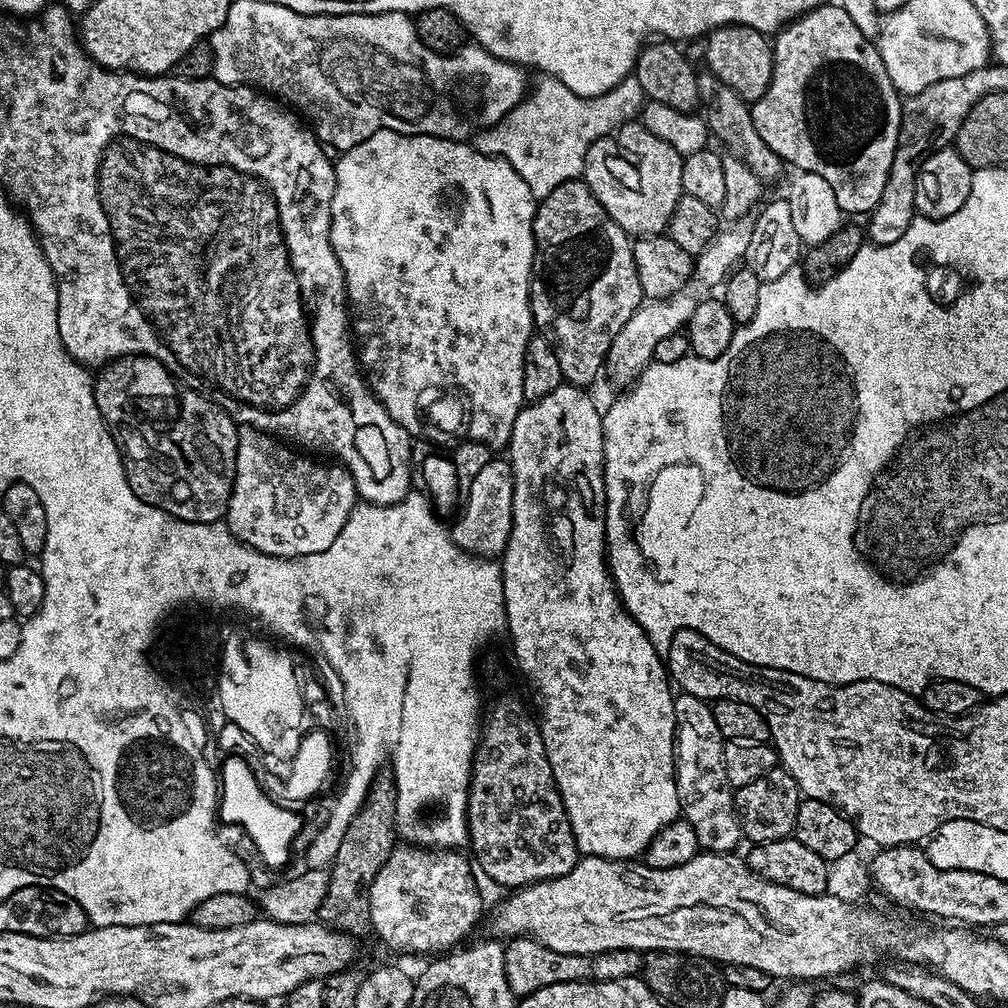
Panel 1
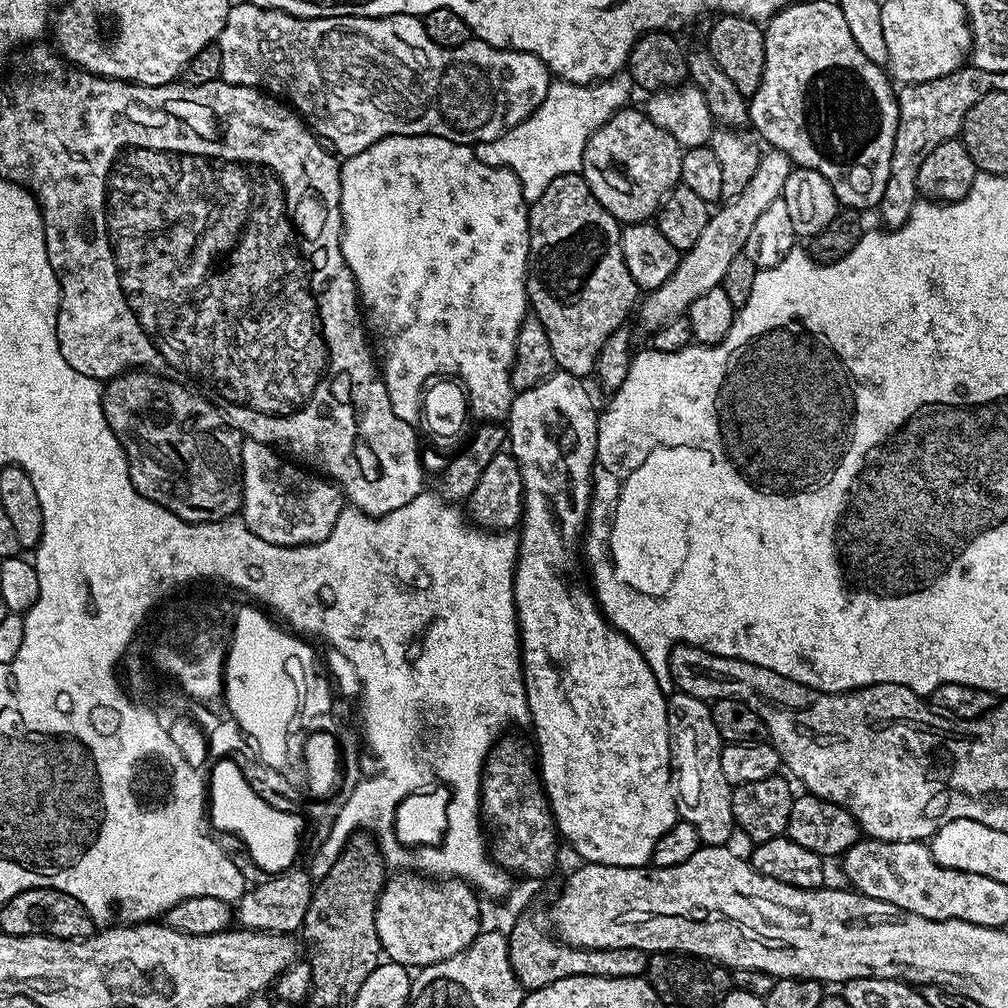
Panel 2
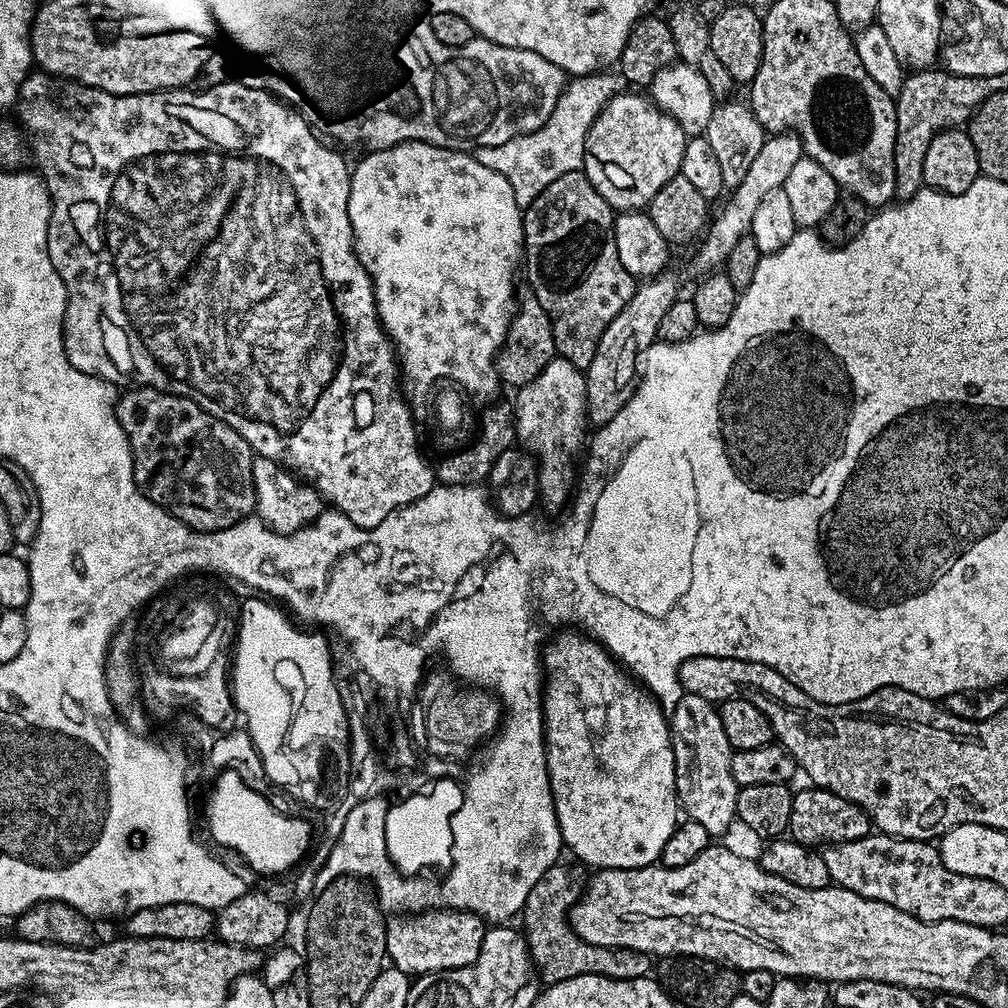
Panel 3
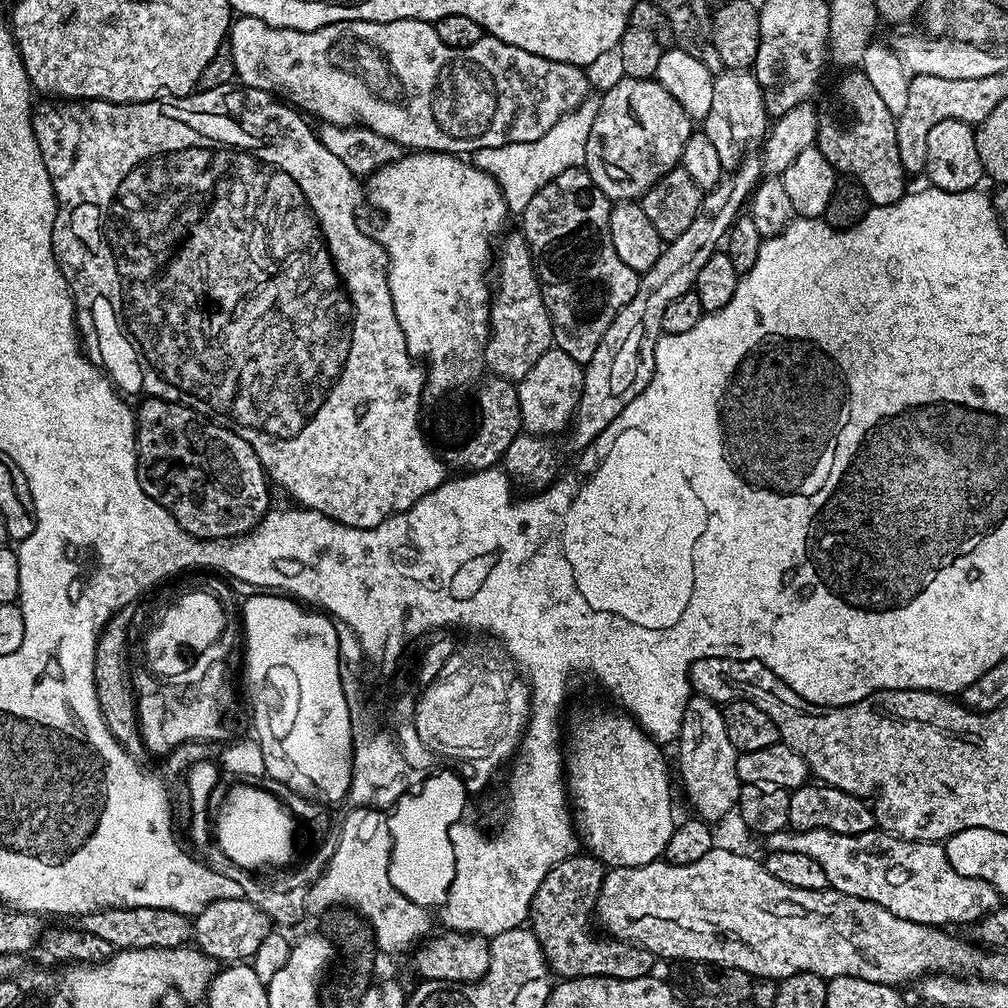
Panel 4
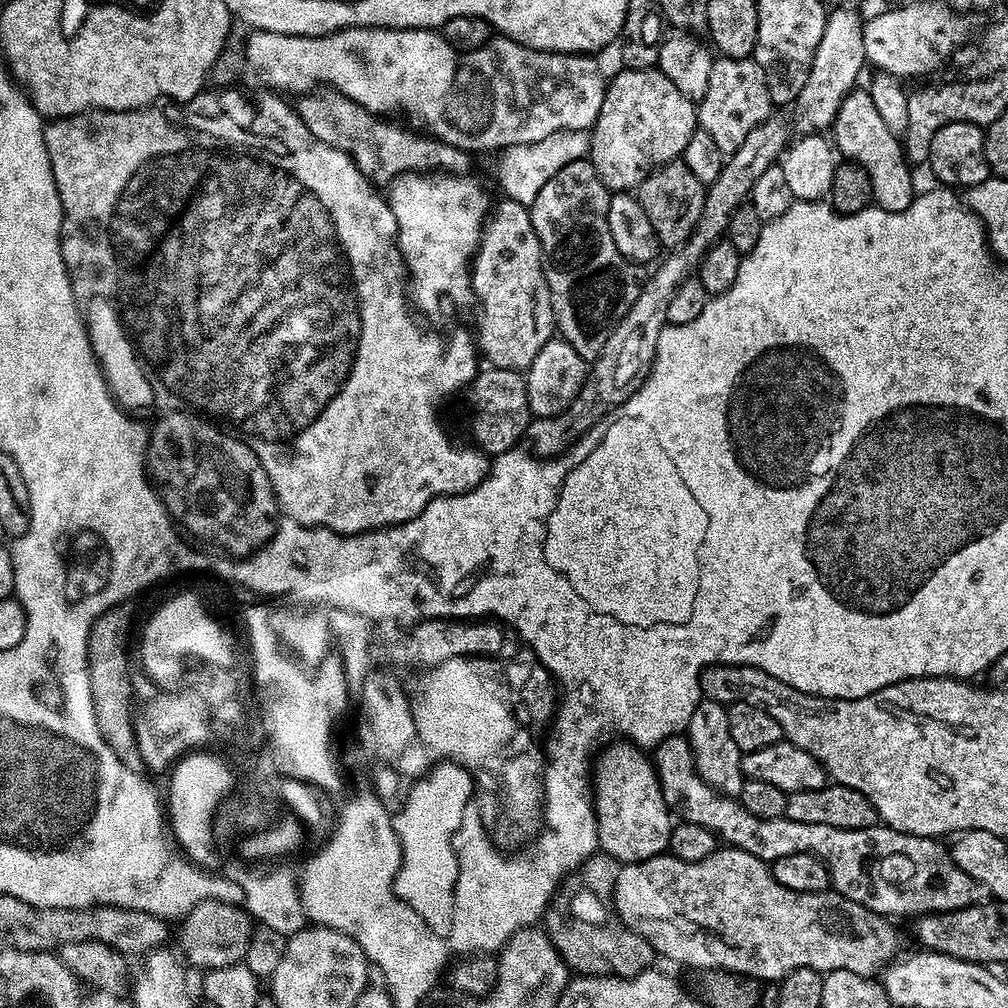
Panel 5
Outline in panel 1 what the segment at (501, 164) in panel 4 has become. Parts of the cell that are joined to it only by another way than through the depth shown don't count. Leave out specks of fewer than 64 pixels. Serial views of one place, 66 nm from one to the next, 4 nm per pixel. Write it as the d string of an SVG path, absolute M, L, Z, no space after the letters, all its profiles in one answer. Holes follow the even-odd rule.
M635 74L626 77L614 90L601 96L574 94L558 78L541 75L540 81L531 85L530 91L520 105L510 110L514 132L520 132L518 142L492 142L480 144L487 156L501 156L530 186L530 194L537 201L544 200L550 190L562 186L562 182L581 179L584 175L584 160L590 146L598 138L608 136L615 128L635 121L646 103L642 82Z

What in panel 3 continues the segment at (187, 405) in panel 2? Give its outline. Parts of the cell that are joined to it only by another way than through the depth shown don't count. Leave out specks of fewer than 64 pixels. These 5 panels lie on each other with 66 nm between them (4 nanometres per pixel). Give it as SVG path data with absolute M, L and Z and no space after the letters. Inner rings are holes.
M132 386L128 393L121 395L116 402L116 417L122 426L122 430L128 435L128 441L132 447L132 473L136 479L136 484L144 493L146 498L150 498L160 508L165 508L174 518L182 520L186 527L193 532L217 532L223 528L234 526L240 520L253 515L256 511L256 491L252 481L252 462L254 453L252 447L226 422L216 419L210 413L204 412L190 398L176 396L173 392L160 392L157 388L146 388L143 386Z

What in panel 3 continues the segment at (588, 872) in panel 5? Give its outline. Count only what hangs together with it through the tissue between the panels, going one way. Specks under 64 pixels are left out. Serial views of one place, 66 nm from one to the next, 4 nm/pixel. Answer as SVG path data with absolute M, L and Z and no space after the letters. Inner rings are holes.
M564 863L553 864L544 871L542 878L536 880L534 890L530 890L526 898L522 913L524 941L528 943L528 952L532 956L532 962L541 981L545 985L557 984L566 978L582 974L598 974L615 980L633 980L649 975L654 968L654 960L649 953L629 948L594 946L574 931L570 909L584 894L586 875L584 876L585 869L579 863Z

